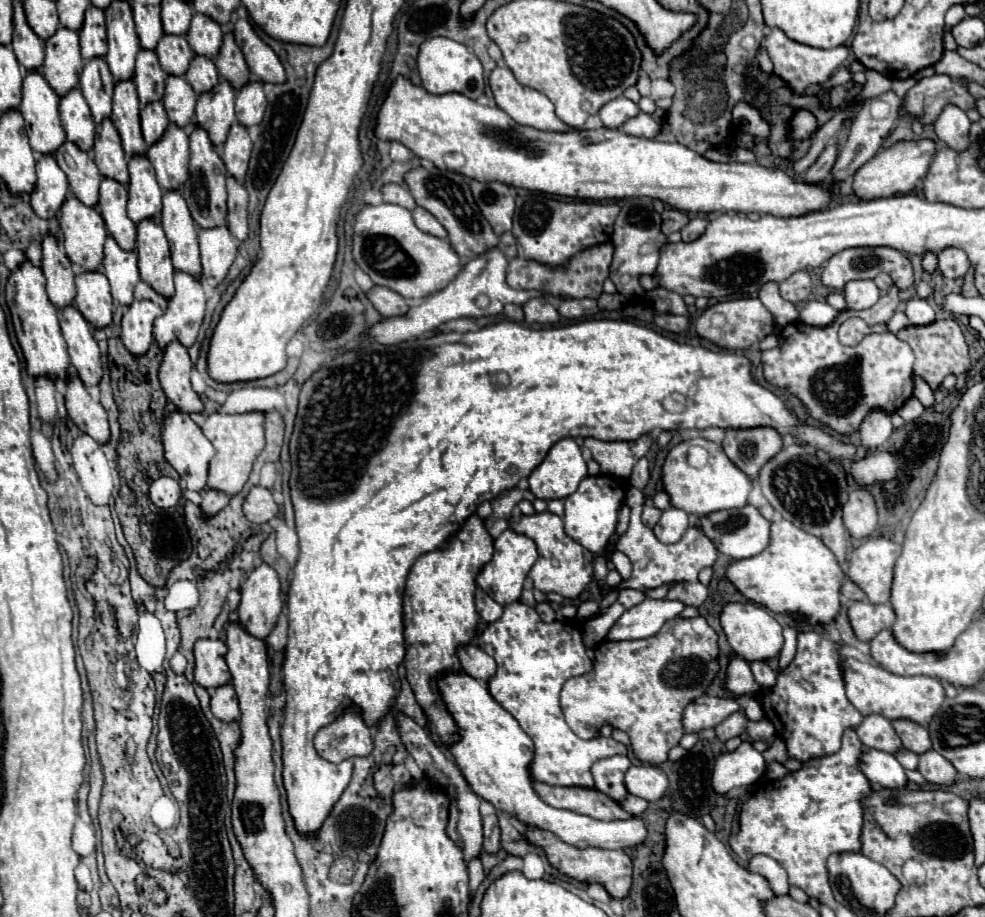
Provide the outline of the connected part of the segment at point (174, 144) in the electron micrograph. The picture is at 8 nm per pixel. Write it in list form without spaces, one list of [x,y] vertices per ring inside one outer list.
[[[170,124],[164,136],[154,146],[150,146],[148,160],[156,170],[156,180],[162,190],[180,190],[188,178],[188,132]]]

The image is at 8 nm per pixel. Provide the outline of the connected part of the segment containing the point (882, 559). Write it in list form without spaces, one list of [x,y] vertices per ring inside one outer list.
[[[866,538],[854,552],[848,568],[848,578],[856,582],[872,604],[890,600],[890,586],[894,578],[894,564],[902,546],[888,538]]]

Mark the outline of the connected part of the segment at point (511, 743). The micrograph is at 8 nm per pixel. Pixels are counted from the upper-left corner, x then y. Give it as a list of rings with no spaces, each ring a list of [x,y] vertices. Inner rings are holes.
[[[448,674],[438,682],[440,694],[446,702],[446,708],[458,724],[462,740],[452,744],[448,750],[454,756],[456,766],[464,772],[472,790],[492,802],[498,810],[510,814],[526,826],[536,826],[540,830],[552,832],[562,842],[576,848],[608,848],[622,850],[638,846],[646,840],[646,824],[640,818],[628,820],[596,820],[592,816],[582,816],[572,810],[562,810],[548,806],[532,788],[530,764],[534,760],[534,742],[520,728],[518,720],[504,710],[488,692],[488,686],[468,674]]]

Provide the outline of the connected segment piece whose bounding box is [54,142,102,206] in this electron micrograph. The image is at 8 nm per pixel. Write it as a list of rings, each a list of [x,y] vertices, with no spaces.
[[[64,142],[56,150],[54,158],[62,172],[66,174],[74,196],[86,206],[96,206],[102,174],[98,172],[92,156],[88,152],[82,152],[76,144]]]

